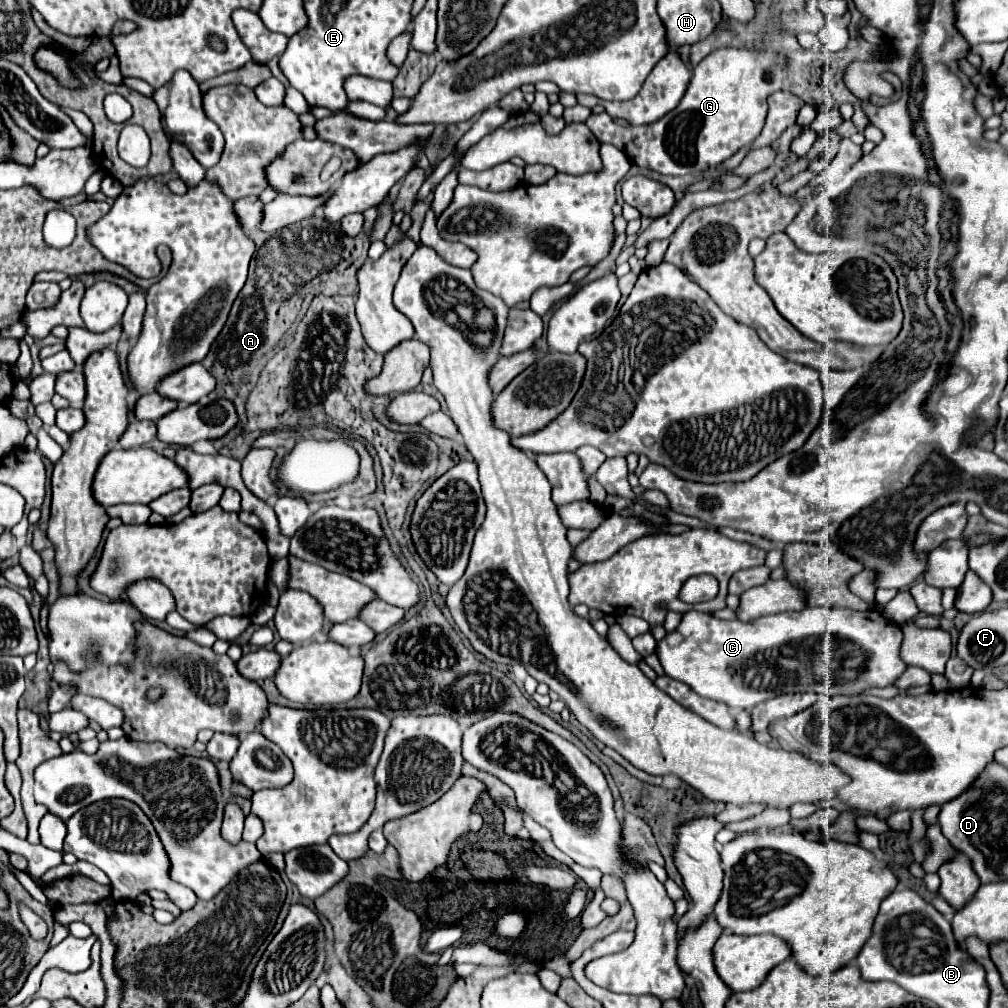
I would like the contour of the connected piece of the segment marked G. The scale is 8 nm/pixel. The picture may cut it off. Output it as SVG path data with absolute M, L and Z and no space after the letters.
M724 47L724 49L712 51L708 57L704 57L694 67L690 85L688 85L682 101L678 103L678 107L674 111L670 111L662 119L648 123L648 125L638 125L638 127L618 127L608 113L600 113L600 115L590 115L586 125L596 135L596 139L600 143L616 145L618 149L622 149L628 155L630 161L634 159L634 163L638 167L648 167L648 169L664 173L664 175L698 173L698 171L718 167L722 161L732 157L740 147L746 147L760 135L764 121L766 121L766 111L768 111L766 99L772 93L782 89L786 77L788 77L788 59L768 47L762 47L762 49Z

